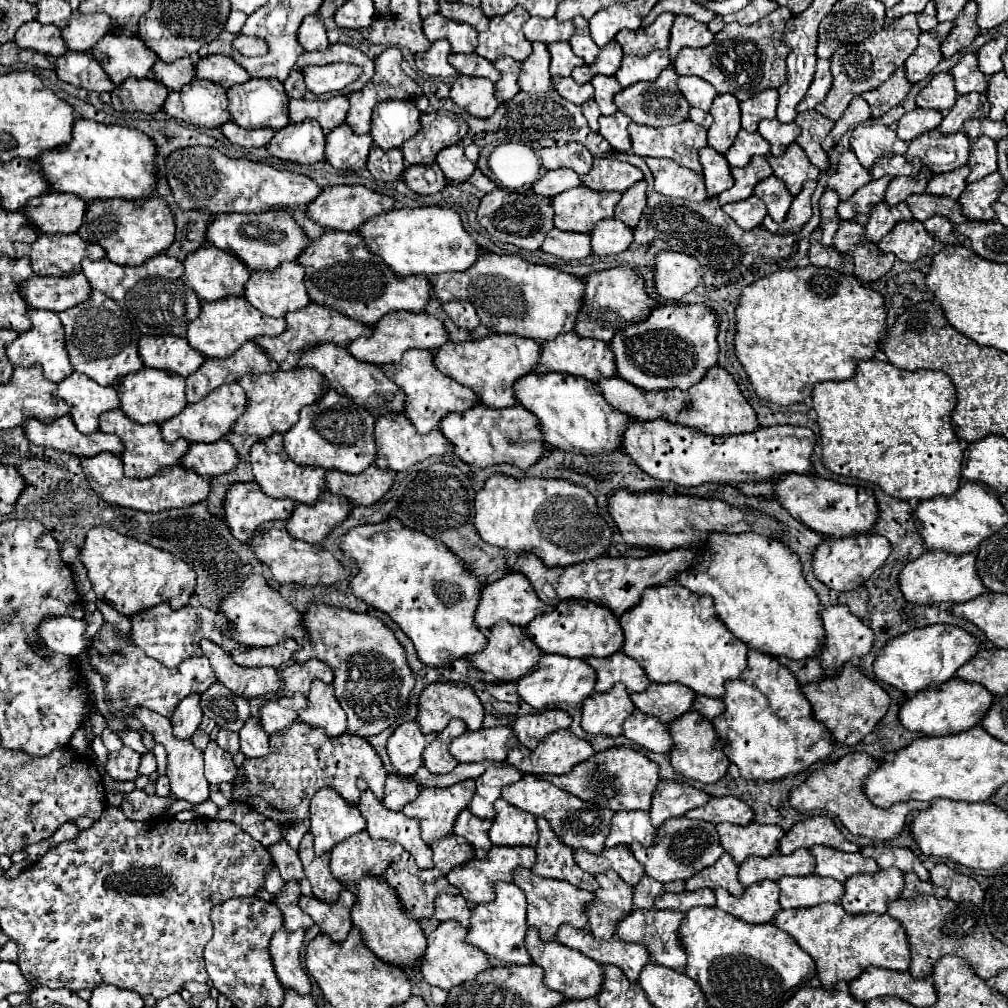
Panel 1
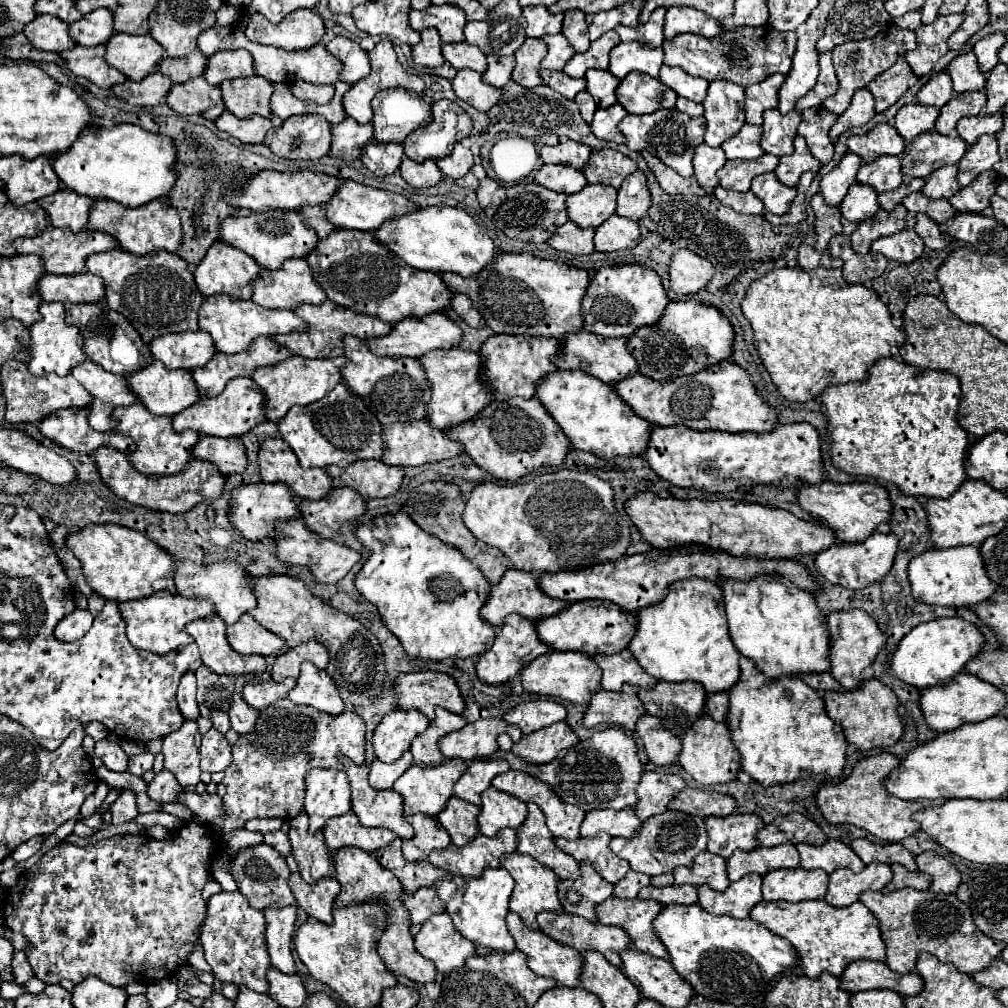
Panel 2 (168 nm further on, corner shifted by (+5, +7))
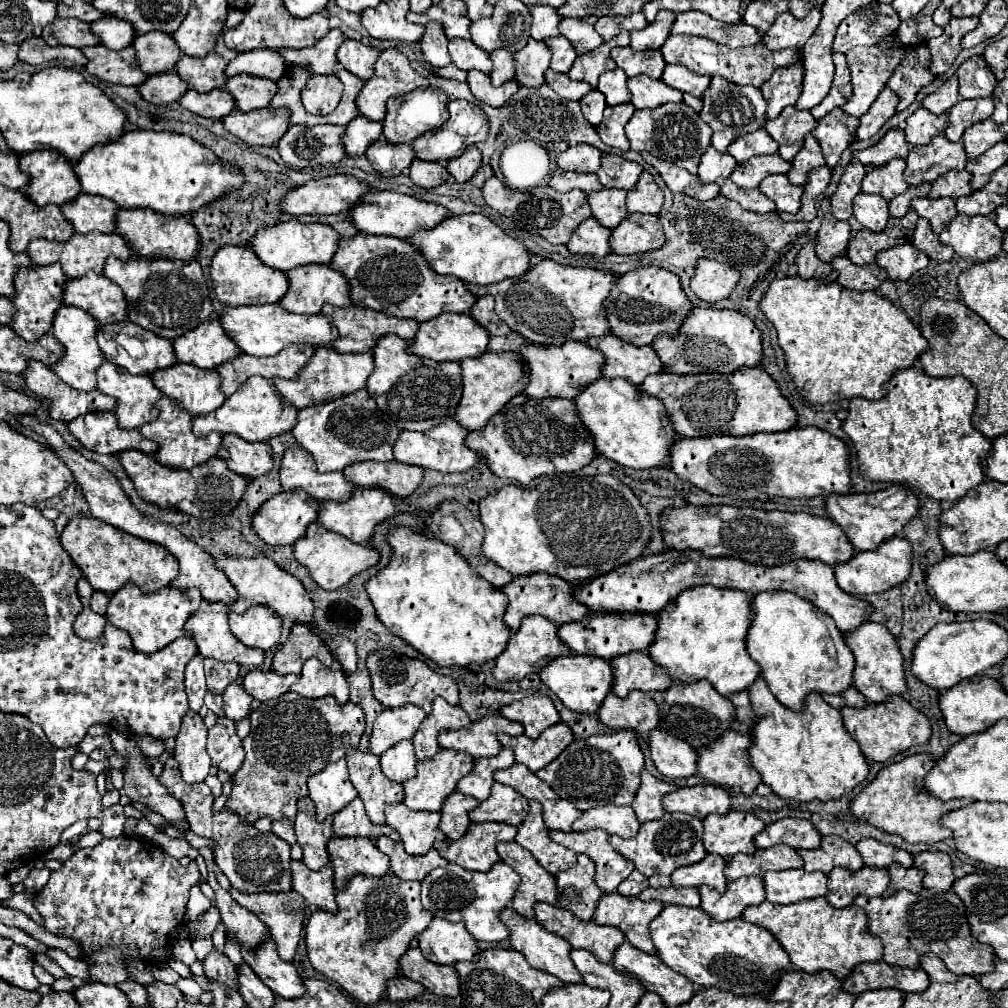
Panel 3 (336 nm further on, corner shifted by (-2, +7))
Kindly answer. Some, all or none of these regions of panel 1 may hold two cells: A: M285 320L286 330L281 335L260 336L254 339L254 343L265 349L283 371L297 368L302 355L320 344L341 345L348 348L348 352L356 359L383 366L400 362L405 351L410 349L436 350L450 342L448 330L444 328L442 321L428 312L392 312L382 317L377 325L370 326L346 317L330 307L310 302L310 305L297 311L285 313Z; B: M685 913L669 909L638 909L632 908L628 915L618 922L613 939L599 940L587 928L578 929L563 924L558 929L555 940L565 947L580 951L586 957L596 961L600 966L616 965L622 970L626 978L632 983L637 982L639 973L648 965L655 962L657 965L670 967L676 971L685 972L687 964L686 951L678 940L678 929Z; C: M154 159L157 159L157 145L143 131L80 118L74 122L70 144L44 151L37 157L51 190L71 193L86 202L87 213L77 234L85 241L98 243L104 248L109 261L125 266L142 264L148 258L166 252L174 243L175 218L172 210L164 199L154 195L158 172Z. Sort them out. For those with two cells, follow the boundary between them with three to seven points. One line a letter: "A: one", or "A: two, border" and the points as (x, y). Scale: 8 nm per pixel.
A: two, border (373, 326), (373, 330), (370, 333), (358, 336), (347, 347)
B: two, border (615, 936), (623, 940), (641, 942), (651, 961)
C: two, border (153, 195), (135, 200), (117, 197), (97, 198), (87, 204)

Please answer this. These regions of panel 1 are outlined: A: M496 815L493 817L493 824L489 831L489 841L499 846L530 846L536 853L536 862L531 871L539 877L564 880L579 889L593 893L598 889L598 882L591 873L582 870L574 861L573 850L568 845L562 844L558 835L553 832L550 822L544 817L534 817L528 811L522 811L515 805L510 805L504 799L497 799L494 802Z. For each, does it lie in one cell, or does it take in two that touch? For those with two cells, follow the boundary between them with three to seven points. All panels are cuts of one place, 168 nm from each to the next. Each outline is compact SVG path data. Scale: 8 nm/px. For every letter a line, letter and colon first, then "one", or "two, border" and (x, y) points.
A: two, border (536, 817), (535, 823), (538, 837), (533, 846)

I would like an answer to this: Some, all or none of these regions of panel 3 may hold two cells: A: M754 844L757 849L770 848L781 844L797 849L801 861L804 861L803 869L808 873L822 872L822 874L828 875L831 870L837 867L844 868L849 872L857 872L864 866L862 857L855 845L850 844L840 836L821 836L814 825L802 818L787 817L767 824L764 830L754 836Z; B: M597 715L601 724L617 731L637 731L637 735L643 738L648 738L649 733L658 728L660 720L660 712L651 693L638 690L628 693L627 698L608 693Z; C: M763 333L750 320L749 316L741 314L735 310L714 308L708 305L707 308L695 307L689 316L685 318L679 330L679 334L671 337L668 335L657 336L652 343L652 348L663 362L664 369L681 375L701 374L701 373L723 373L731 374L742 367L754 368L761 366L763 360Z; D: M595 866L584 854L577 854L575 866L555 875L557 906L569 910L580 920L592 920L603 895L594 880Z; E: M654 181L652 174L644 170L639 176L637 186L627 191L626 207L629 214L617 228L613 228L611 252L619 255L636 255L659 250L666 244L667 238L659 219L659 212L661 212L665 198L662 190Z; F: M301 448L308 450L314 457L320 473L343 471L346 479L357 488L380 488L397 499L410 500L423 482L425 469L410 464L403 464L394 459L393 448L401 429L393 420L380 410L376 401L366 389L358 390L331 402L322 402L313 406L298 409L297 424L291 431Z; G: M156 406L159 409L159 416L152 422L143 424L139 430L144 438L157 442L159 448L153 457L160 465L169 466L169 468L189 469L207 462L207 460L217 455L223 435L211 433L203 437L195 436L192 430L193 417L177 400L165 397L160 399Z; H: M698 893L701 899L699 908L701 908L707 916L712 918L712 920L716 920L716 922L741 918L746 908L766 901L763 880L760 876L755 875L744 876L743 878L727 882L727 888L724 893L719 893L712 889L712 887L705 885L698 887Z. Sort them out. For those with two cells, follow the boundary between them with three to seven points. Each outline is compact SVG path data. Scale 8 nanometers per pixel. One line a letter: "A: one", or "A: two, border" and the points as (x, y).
A: two, border (821, 836), (820, 843), (815, 848), (797, 849)
B: one
C: one
D: one
E: two, border (629, 213), (638, 212), (658, 215)
F: two, border (393, 459), (385, 461), (357, 461), (348, 465), (343, 471)
G: one
H: one

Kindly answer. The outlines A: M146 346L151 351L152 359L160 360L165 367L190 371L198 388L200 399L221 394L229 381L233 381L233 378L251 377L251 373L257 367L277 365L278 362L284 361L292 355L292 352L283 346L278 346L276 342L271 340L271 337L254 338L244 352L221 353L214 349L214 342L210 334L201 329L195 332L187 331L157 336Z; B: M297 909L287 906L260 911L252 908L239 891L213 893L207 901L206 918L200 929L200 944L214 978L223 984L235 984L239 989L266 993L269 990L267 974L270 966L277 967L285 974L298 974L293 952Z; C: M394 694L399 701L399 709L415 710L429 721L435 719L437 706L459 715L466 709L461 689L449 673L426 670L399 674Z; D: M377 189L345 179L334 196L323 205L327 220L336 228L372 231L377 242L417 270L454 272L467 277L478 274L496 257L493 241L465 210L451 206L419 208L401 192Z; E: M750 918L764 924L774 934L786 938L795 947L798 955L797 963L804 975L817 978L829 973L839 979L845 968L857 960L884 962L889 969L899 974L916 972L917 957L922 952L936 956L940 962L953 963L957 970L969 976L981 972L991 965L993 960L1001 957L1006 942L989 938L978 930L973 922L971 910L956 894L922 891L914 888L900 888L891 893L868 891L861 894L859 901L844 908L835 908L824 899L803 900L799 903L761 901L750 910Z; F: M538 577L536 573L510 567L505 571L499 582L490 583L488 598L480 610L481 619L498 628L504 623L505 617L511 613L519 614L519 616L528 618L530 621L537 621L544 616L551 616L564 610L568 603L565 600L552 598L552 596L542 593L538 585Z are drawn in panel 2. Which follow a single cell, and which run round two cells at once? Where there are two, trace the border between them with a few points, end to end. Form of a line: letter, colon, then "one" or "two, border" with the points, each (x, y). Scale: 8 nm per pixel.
A: two, border (216, 351), (206, 363), (190, 371)
B: two, border (262, 911), (265, 920), (263, 934), (272, 965)
C: one
D: two, border (418, 209), (387, 218), (372, 231)
E: two, border (859, 901), (878, 920), (881, 936), (886, 945), (885, 962)
F: one

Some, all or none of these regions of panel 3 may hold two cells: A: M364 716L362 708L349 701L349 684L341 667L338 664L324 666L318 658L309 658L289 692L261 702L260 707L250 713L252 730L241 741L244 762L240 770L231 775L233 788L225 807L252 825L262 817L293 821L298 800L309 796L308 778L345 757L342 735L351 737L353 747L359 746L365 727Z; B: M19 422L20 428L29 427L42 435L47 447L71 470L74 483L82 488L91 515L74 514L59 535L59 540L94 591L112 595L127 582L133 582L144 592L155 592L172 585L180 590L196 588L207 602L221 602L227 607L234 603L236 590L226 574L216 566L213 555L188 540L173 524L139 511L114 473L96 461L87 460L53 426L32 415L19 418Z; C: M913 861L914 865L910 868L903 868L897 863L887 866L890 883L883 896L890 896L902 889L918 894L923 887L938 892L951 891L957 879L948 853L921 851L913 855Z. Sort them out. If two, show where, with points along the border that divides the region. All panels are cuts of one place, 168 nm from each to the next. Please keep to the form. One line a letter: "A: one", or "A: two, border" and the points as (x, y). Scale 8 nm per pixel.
A: two, border (290, 691), (295, 691), (305, 697), (312, 698), (331, 694), (341, 704), (348, 701)
B: two, border (91, 515), (133, 535), (163, 545), (177, 562), (177, 573), (170, 581), (171, 584)
C: two, border (913, 865), (919, 867), (924, 872), (921, 878), (923, 886)

